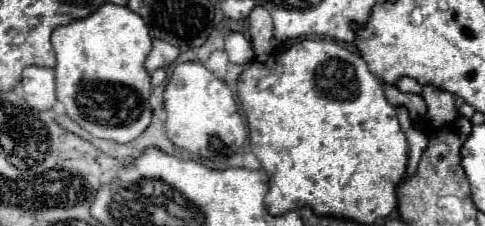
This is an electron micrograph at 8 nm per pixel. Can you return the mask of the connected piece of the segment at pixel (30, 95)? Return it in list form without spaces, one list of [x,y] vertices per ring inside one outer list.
[[[27,67],[23,71],[23,93],[31,109],[47,111],[55,105],[55,71],[45,67]]]

